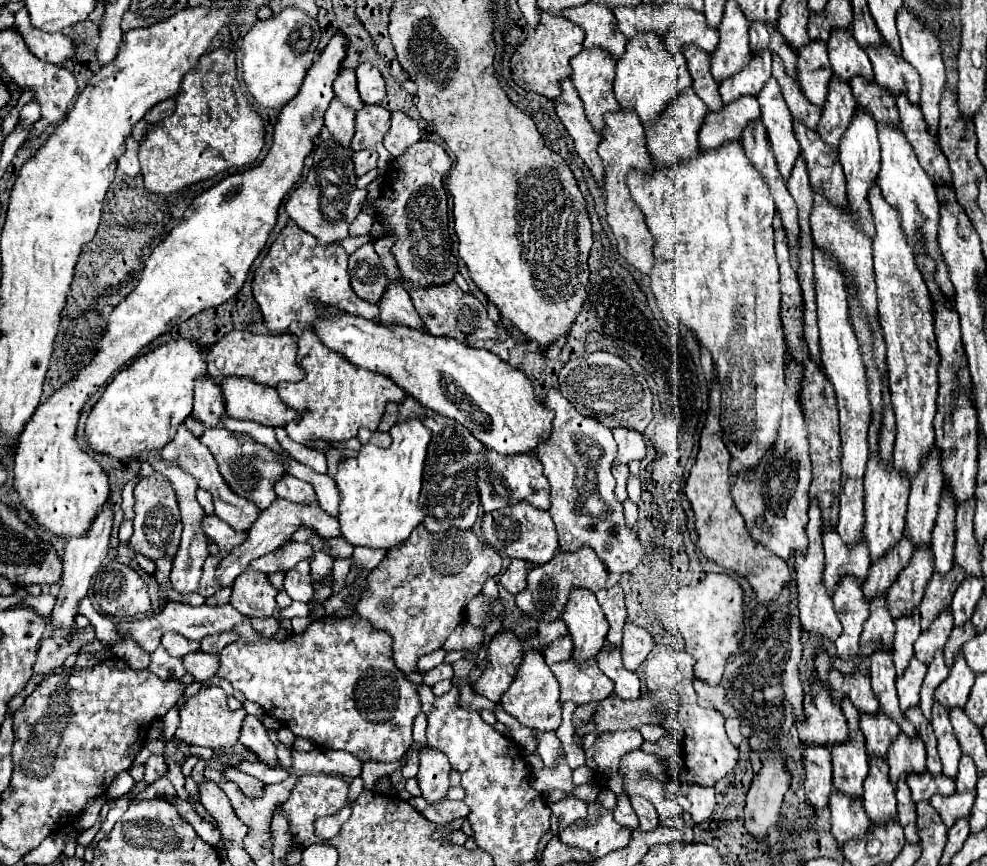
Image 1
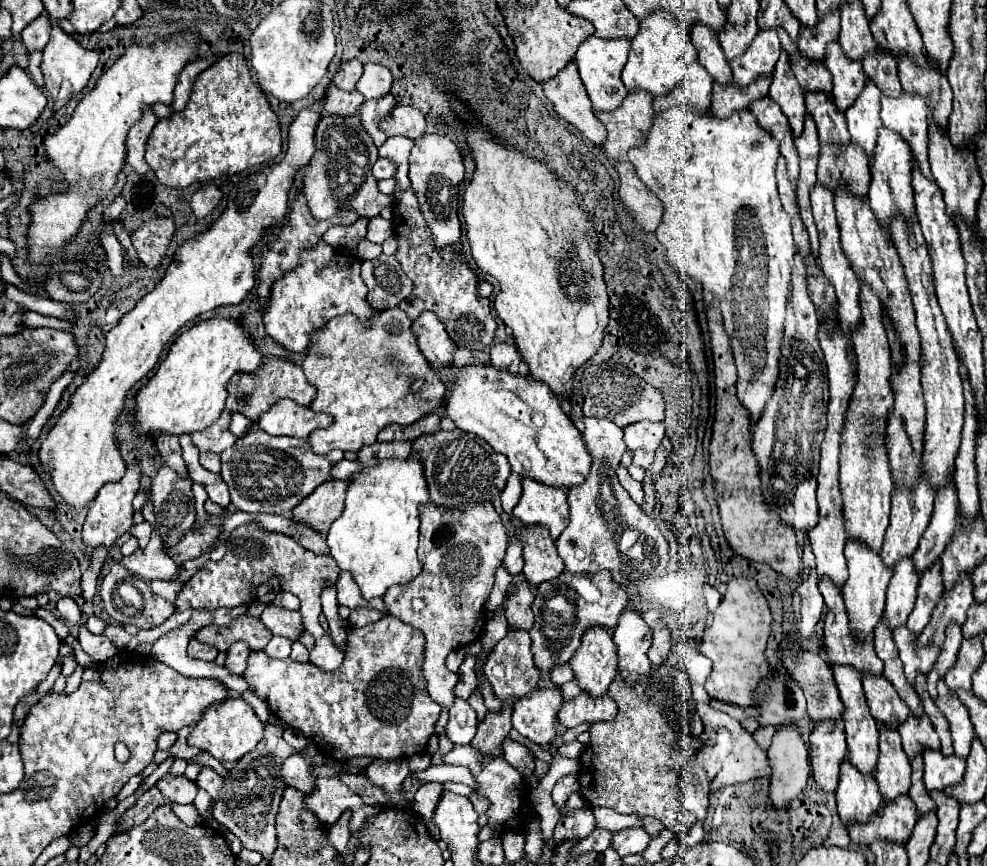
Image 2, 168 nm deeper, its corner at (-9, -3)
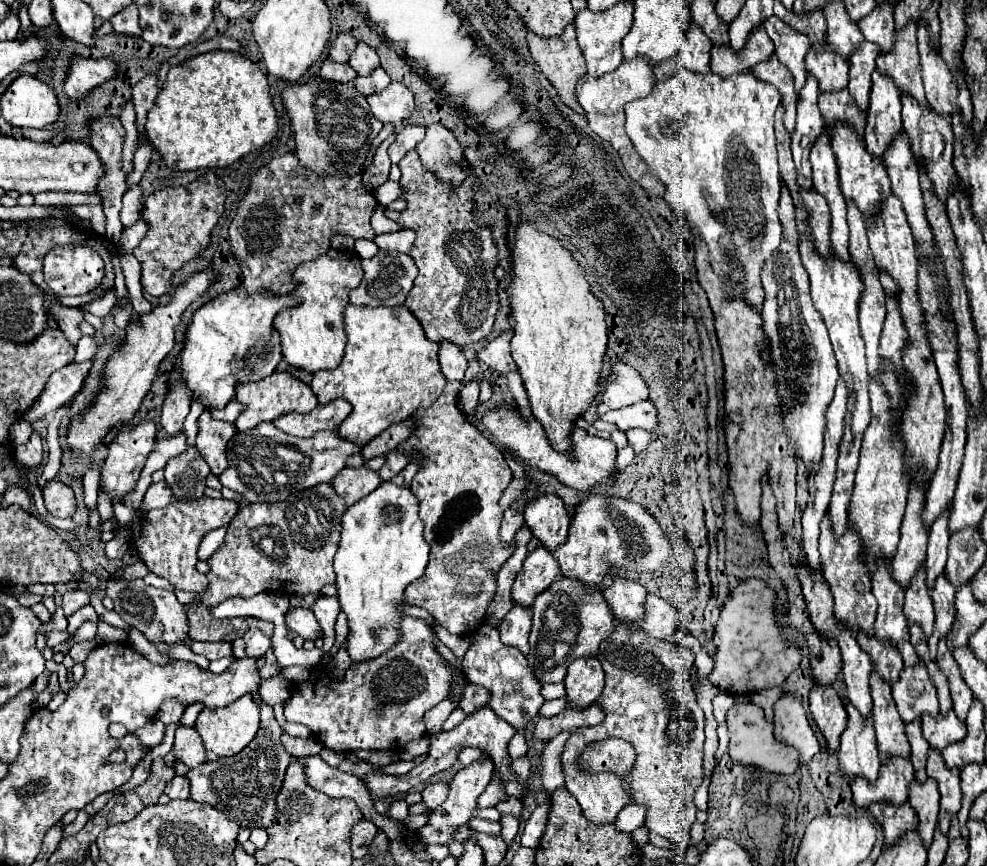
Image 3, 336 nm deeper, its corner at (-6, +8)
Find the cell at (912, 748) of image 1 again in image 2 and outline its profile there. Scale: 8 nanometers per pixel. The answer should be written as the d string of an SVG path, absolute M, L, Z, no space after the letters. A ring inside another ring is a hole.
M909 714L907 722L901 724L901 728L897 728L903 740L903 750L907 754L909 760L913 760L913 756L923 754L925 748L933 748L939 750L939 736L935 734L929 718L923 714L921 718L915 718Z

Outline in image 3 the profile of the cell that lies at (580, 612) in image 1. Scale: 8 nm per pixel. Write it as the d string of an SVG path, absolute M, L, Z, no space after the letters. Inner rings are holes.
M576 659L564 679L566 707L582 711L590 707L604 689L604 671L598 659Z

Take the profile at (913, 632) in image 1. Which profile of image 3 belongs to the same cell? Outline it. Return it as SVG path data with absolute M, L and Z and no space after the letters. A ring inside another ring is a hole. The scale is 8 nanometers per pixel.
M946 509L946 513L942 513L942 517L938 517L938 521L934 521L934 525L930 527L928 557L926 557L926 575L928 575L926 581L928 581L928 587L934 587L936 577L944 571L944 565L946 565L948 539L950 539L946 517L950 517L950 509Z

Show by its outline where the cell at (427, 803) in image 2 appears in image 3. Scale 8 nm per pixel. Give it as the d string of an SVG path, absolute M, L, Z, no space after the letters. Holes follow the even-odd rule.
M430 783L422 791L422 799L428 805L428 809L434 811L436 807L440 807L446 801L446 793L448 793L448 785L446 783Z

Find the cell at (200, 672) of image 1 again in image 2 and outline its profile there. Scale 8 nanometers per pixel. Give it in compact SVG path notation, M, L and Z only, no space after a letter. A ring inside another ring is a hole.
M245 642L231 644L231 648L227 650L227 658L225 658L223 666L231 674L243 674L245 666L247 666L247 654L249 654L249 646Z

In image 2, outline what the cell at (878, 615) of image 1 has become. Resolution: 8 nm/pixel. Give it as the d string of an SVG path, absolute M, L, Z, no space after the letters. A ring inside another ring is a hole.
M903 558L893 568L891 584L887 588L887 604L883 610L883 622L891 630L905 624L917 598L917 586L919 586L919 576L913 568L911 558Z

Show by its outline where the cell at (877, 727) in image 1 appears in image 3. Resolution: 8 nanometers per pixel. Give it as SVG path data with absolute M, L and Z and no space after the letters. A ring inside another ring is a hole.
M862 633L856 635L856 641L870 655L874 669L884 681L898 681L898 675L902 671L902 655L898 649L894 649L894 645L886 645L886 641L878 641L876 637L862 637Z

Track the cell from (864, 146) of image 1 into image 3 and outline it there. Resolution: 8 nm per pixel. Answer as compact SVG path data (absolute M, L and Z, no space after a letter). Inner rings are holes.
M868 41L858 47L858 53L850 57L850 95L854 97L856 105L862 109L868 109L868 97L872 89L872 71L876 69L876 57L878 57L878 45L870 45Z

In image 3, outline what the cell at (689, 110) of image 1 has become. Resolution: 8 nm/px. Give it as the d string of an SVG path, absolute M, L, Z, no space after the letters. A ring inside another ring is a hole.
M692 21L690 29L686 31L686 41L682 49L670 61L660 61L654 67L656 79L662 81L666 77L662 73L674 73L676 65L682 65L696 73L708 73L710 71L710 49L712 49L710 39L706 39L706 33L702 33L702 29L698 29L698 25L694 25Z

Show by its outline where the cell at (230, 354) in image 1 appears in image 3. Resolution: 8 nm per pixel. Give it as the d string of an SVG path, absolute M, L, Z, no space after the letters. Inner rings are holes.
M272 373L270 377L266 377L262 381L248 383L248 385L238 385L236 387L236 401L240 401L244 405L242 413L234 421L236 431L254 429L264 421L274 421L274 419L278 419L286 413L310 413L318 405L318 399L314 397L312 389L308 385L296 381L288 373Z

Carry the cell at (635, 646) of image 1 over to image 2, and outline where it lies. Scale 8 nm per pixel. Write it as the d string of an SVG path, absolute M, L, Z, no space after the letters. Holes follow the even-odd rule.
M649 610L641 614L643 620L649 624L651 632L653 632L653 644L647 652L649 660L651 660L651 668L657 668L661 662L665 662L667 652L671 648L671 636L669 636L669 628L665 626L665 622L661 622L657 610Z

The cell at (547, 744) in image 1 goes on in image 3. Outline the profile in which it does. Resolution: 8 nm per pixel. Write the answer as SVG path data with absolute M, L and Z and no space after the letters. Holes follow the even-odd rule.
M550 803L538 805L534 809L534 813L530 815L530 819L526 821L526 827L522 833L522 845L524 847L530 847L530 849L538 847L538 841L546 829L546 821L548 821L548 807L550 807Z

